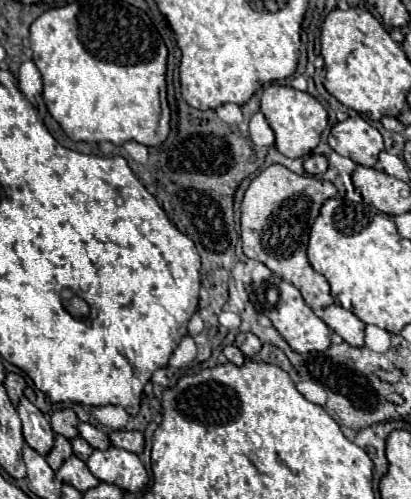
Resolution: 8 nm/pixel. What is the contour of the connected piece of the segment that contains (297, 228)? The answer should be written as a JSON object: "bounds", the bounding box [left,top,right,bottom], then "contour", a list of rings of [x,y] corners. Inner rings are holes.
{"bounds":[242,165,338,309],"contour":[[[270,165],[258,177],[252,179],[250,187],[244,193],[242,201],[242,249],[244,255],[264,263],[272,273],[292,283],[304,297],[304,301],[314,309],[324,309],[334,303],[330,287],[324,275],[316,273],[306,259],[308,233],[322,203],[330,197],[336,197],[338,189],[334,183],[312,177],[298,175],[284,165]]]}

